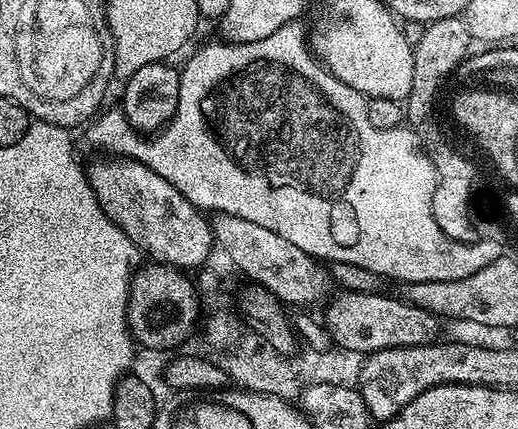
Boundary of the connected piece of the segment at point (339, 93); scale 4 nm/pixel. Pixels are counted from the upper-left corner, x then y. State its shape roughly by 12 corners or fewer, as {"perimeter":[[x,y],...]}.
{"perimeter":[[302,23],[205,45],[150,138],[86,125],[194,208],[388,281],[469,278],[407,126]]}

